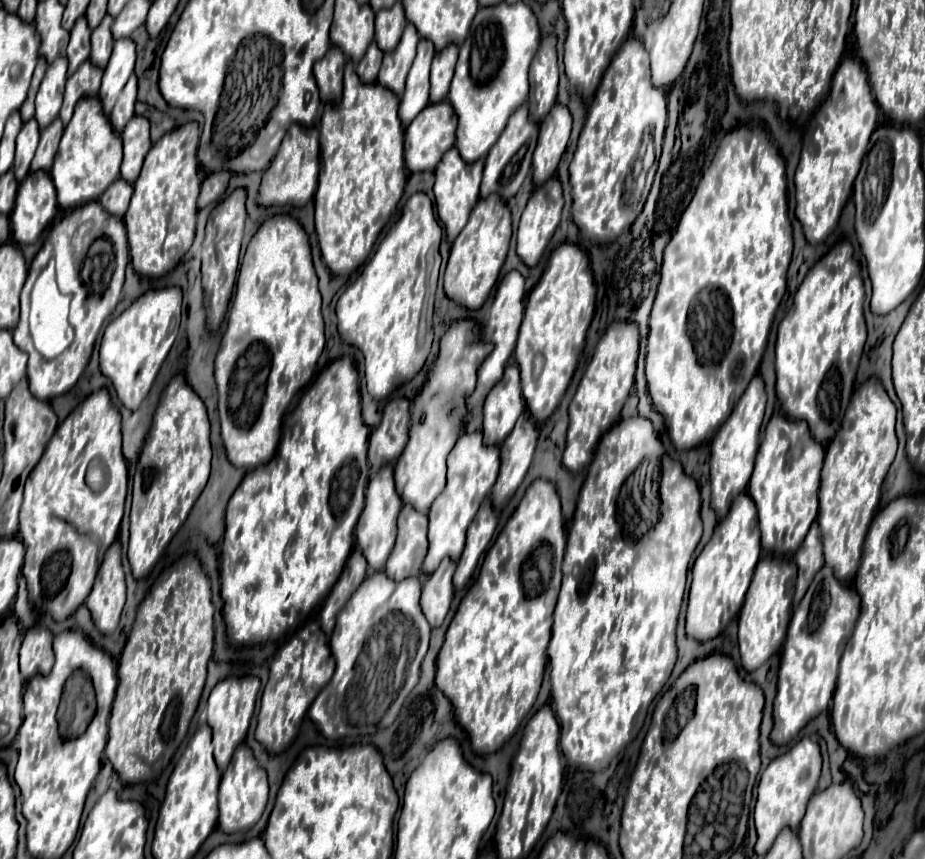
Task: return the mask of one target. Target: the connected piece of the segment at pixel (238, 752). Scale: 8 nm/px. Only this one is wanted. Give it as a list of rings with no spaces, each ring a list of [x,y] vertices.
[[[240,744],[234,750],[234,756],[228,764],[228,768],[222,774],[220,788],[218,788],[218,828],[222,832],[236,832],[236,830],[248,830],[258,822],[258,818],[264,812],[264,806],[268,802],[268,780],[266,770],[262,770],[252,754],[252,750],[246,744]]]

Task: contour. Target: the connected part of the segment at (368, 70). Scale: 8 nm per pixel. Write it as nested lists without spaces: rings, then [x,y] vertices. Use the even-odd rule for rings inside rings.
[[[372,42],[364,54],[364,58],[356,64],[356,74],[360,76],[362,82],[376,82],[376,74],[380,70],[380,62],[382,62],[382,50],[376,46],[376,42]]]

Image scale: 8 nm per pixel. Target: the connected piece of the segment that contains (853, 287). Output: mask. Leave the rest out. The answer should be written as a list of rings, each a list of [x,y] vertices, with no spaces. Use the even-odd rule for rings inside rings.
[[[840,242],[820,258],[794,294],[794,304],[776,336],[776,394],[782,410],[794,420],[806,420],[812,436],[826,444],[840,428],[854,390],[856,368],[866,342],[862,314],[864,284],[852,258],[850,242]]]

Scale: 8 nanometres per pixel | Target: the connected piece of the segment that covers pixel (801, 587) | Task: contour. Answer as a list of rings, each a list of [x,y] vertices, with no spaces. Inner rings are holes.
[[[814,522],[810,526],[802,546],[794,554],[794,560],[798,564],[798,580],[796,580],[796,600],[798,600],[804,596],[804,590],[808,588],[808,582],[812,582],[816,570],[820,570],[820,566],[824,566],[818,522]]]

